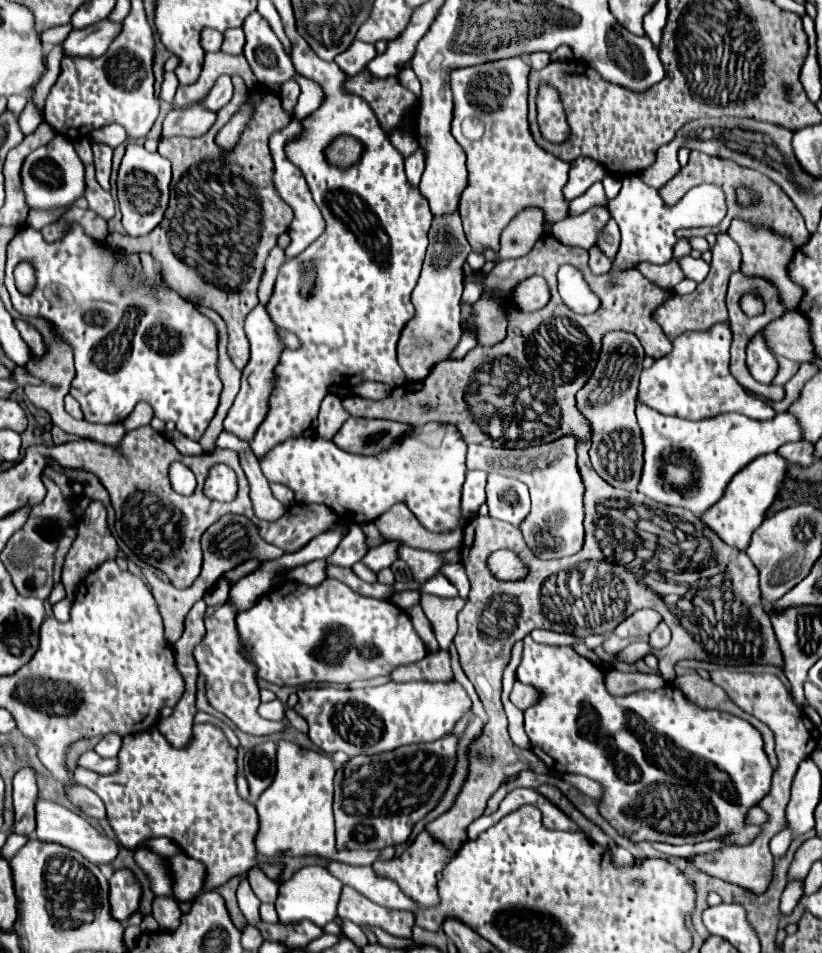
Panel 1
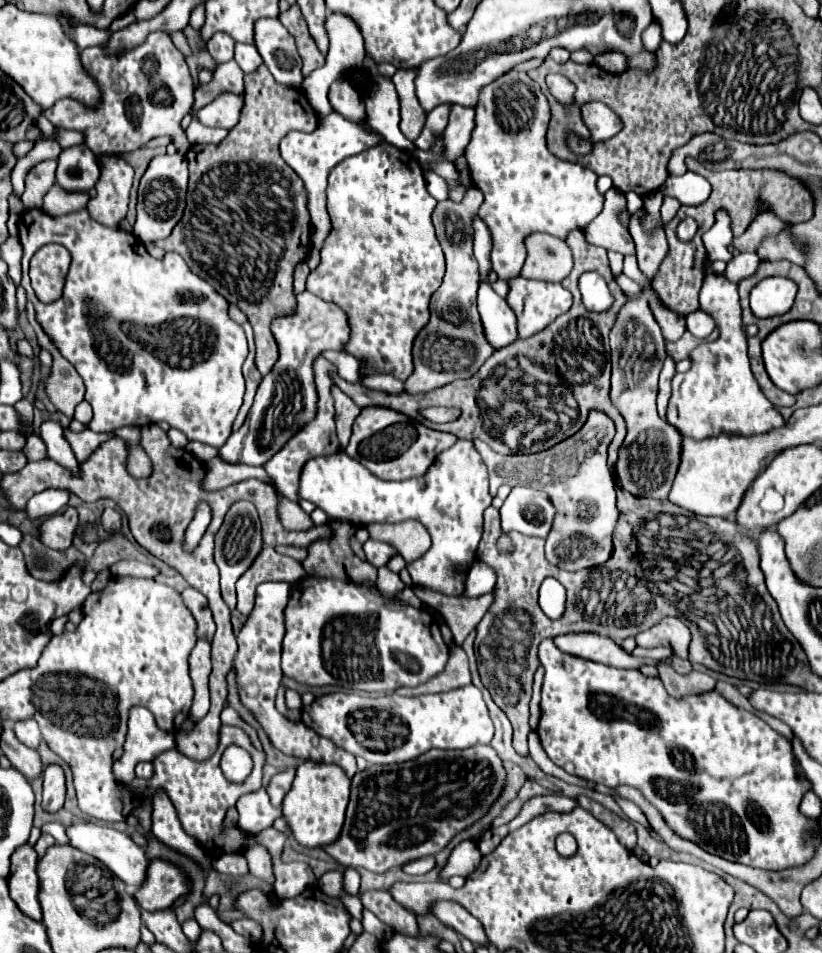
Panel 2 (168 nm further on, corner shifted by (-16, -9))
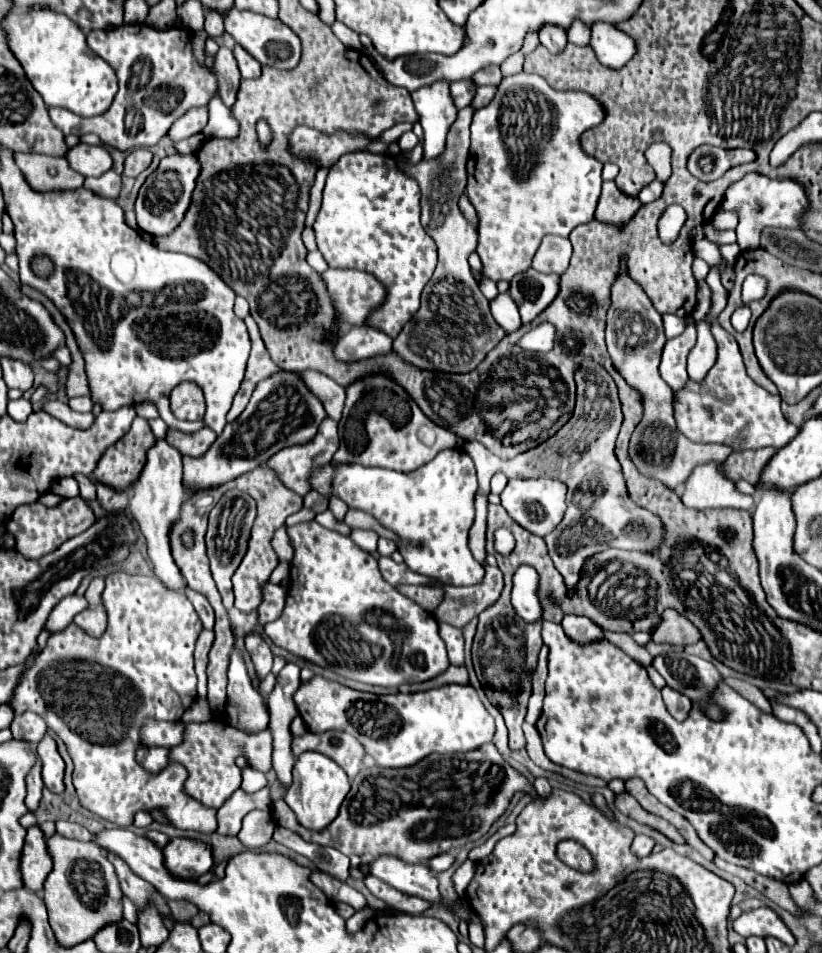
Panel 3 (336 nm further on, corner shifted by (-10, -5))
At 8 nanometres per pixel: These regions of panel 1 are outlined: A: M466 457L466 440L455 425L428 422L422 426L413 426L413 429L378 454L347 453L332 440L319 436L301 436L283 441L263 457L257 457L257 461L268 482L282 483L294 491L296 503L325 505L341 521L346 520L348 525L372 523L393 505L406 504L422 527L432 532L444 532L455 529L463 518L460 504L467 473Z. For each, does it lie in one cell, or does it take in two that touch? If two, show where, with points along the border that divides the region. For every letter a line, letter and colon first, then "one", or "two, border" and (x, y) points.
A: one

